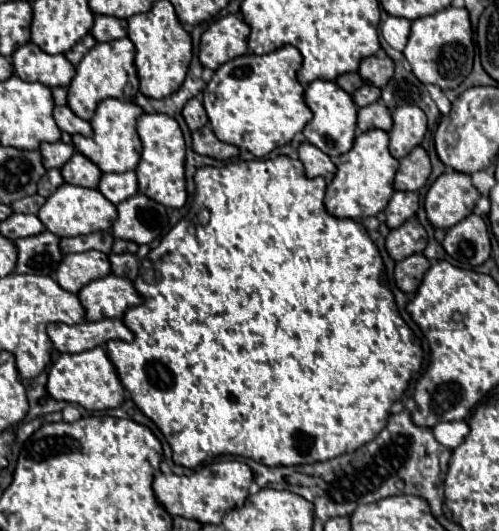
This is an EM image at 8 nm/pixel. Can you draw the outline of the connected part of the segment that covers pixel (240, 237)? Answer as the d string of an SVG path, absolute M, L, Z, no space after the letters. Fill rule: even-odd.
M283 154L267 160L199 168L195 172L195 184L197 196L191 212L141 262L135 288L145 302L127 310L123 316L125 326L135 332L135 340L107 344L109 358L115 364L123 386L131 392L133 402L163 432L171 444L173 462L185 468L197 468L207 458L225 454L251 458L265 466L299 466L331 460L365 446L379 434L379 430L383 430L383 426L387 426L389 408L403 396L411 376L421 370L423 362L421 340L399 316L387 276L381 276L385 270L383 258L365 226L355 220L331 216L323 204L327 188L325 178L307 178L303 164ZM201 208L207 208L211 216L205 226L197 222L197 212Z

